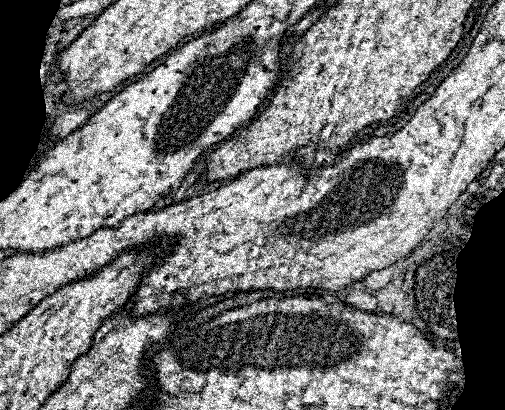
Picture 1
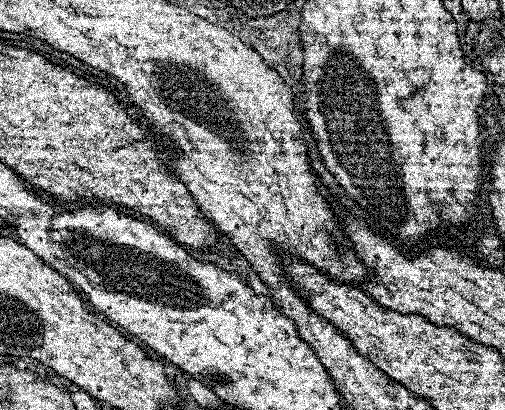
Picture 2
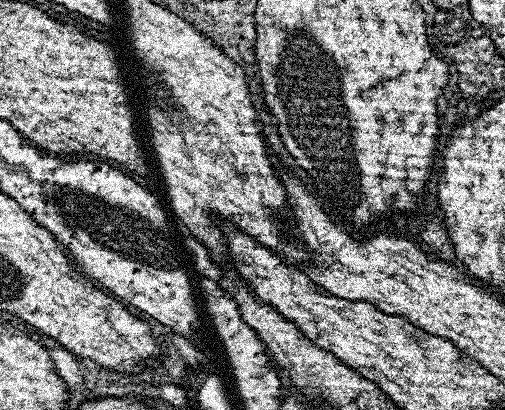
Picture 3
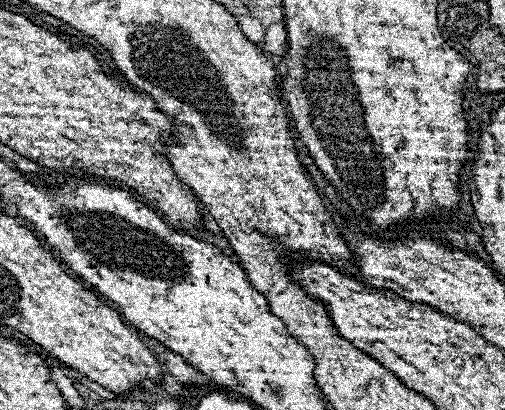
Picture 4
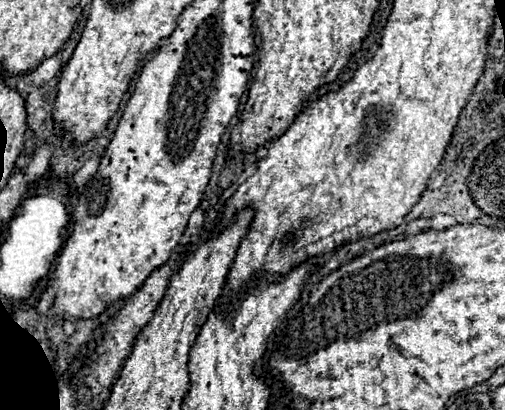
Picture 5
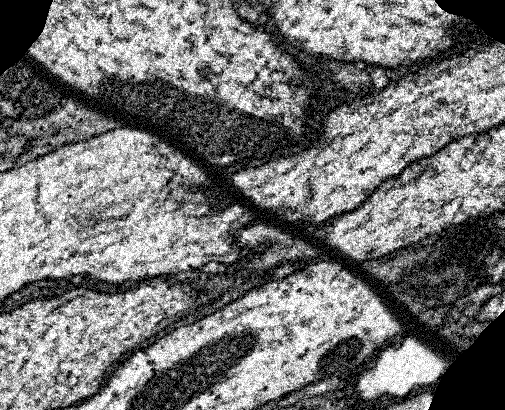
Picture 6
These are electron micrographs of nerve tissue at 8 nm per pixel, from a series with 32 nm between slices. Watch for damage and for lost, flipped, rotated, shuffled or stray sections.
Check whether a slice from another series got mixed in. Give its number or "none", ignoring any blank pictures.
none

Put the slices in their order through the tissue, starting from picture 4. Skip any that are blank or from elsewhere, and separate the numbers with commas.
4, 1, 2, 3, 5, 6

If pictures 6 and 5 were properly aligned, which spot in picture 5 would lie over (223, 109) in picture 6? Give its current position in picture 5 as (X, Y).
(356, 331)

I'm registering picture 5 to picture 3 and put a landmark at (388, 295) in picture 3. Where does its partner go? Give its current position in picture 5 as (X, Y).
(200, 407)

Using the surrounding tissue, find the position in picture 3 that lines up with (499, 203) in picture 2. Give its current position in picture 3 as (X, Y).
(451, 199)

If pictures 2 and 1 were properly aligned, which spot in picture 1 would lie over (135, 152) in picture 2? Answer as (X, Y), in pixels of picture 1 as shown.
(324, 123)

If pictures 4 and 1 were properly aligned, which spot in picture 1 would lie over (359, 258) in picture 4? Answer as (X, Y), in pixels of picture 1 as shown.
(127, 327)

